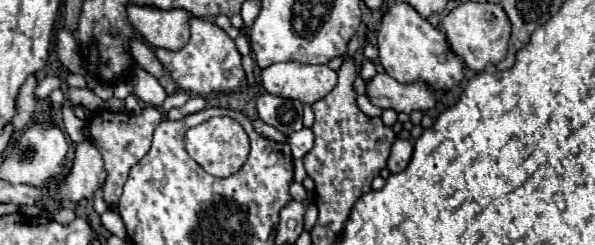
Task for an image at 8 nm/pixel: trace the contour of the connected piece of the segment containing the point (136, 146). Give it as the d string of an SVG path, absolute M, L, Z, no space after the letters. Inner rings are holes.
M145 108L139 116L125 114L125 112L107 112L107 110L103 110L103 112L97 112L93 116L93 120L89 122L91 142L97 146L97 150L103 156L103 164L105 164L105 172L107 172L105 202L111 208L117 208L123 184L127 180L127 174L129 174L131 166L135 166L135 162L139 162L147 154L147 150L151 148L153 130L157 128L157 124L161 120L163 120L163 116L157 108Z

